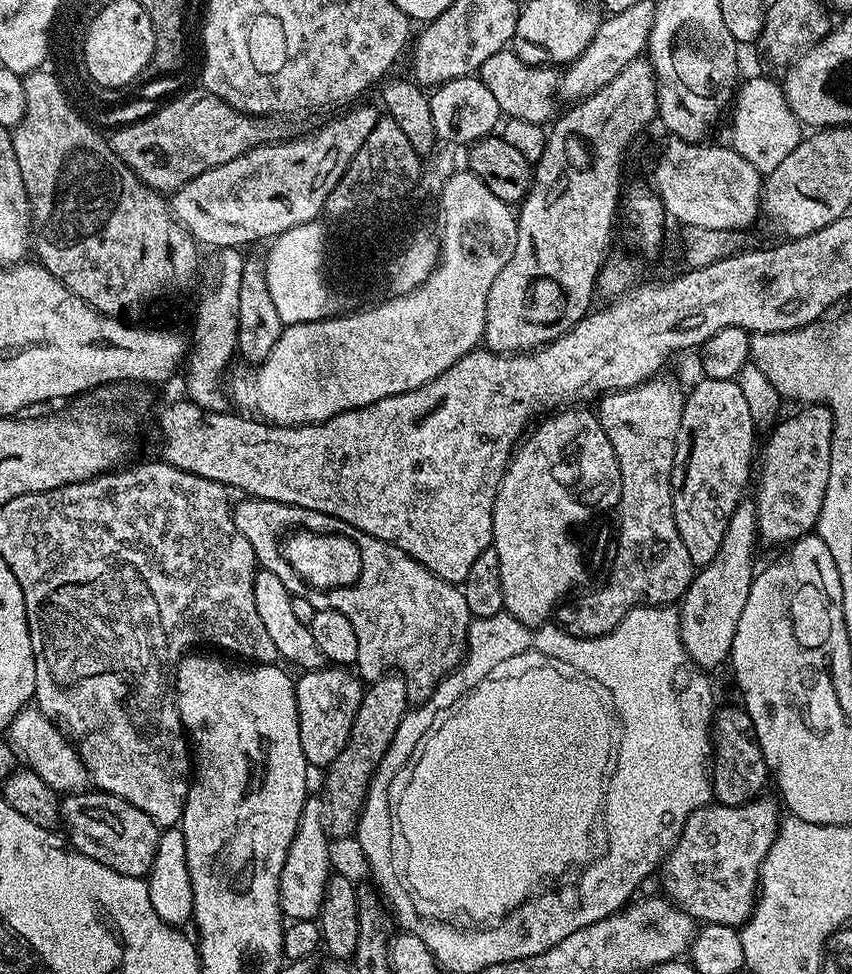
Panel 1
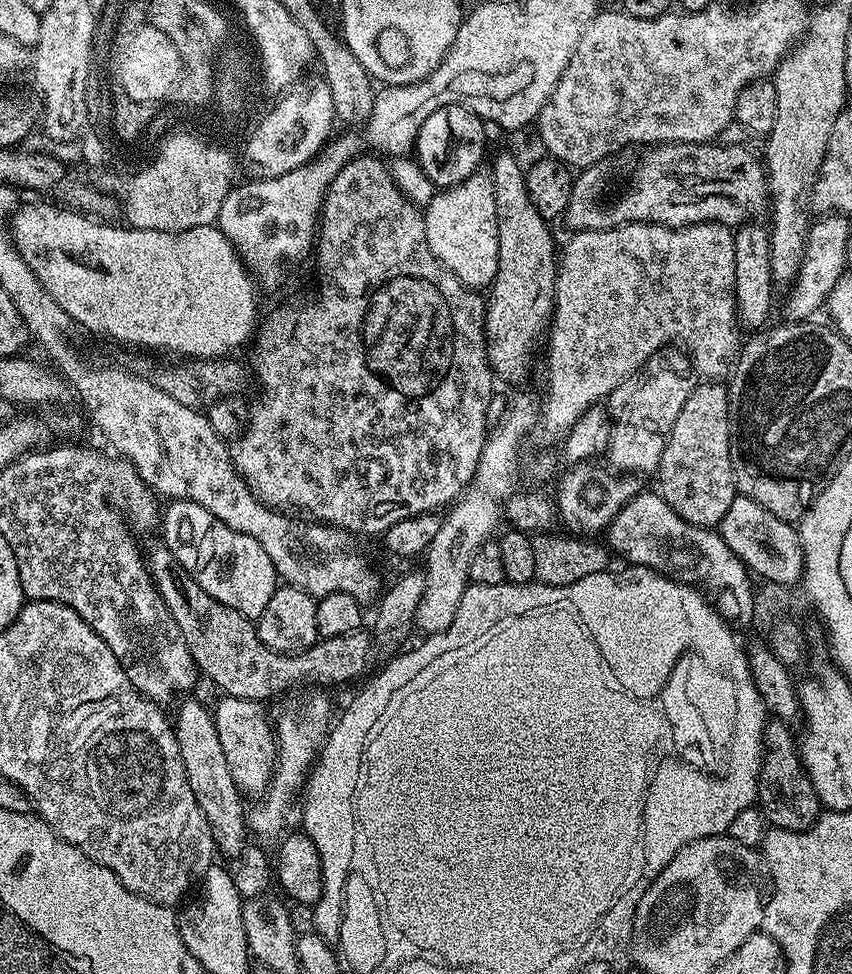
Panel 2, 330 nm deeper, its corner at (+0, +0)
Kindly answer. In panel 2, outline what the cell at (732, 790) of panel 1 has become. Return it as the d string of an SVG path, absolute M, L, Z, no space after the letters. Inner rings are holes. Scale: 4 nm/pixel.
M775 718L769 719L764 728L764 761L760 767L760 781L756 791L758 808L764 811L767 822L773 828L804 832L813 828L822 815L820 798L814 790L814 782L806 774L800 760L797 737L787 723Z

